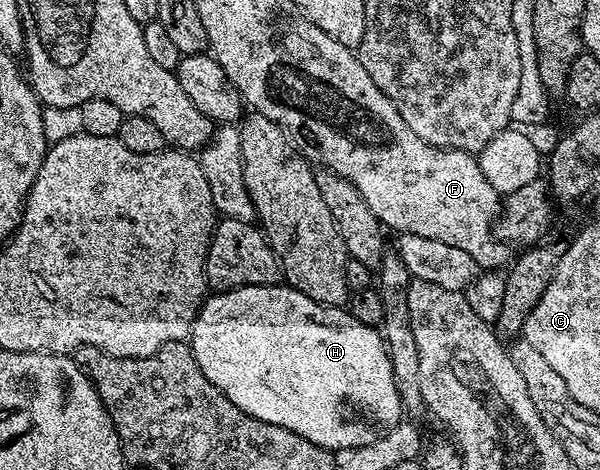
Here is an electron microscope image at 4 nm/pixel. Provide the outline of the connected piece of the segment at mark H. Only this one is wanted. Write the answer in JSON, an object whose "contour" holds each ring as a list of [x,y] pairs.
{"contour":[[[286,285],[235,287],[231,291],[215,293],[204,298],[202,307],[195,314],[195,323],[191,327],[189,336],[189,346],[201,373],[205,373],[205,377],[210,383],[228,401],[237,405],[237,409],[241,409],[247,415],[265,421],[269,425],[281,425],[285,429],[305,437],[305,441],[313,441],[313,445],[323,447],[327,451],[346,453],[377,441],[379,436],[393,430],[401,422],[402,415],[399,414],[404,414],[405,411],[402,401],[399,400],[397,385],[393,381],[393,367],[387,356],[387,347],[383,344],[382,334],[375,327],[357,321],[351,315],[350,310],[344,309],[342,306],[326,307],[324,303],[313,301],[309,297],[305,297],[305,293]]]}

